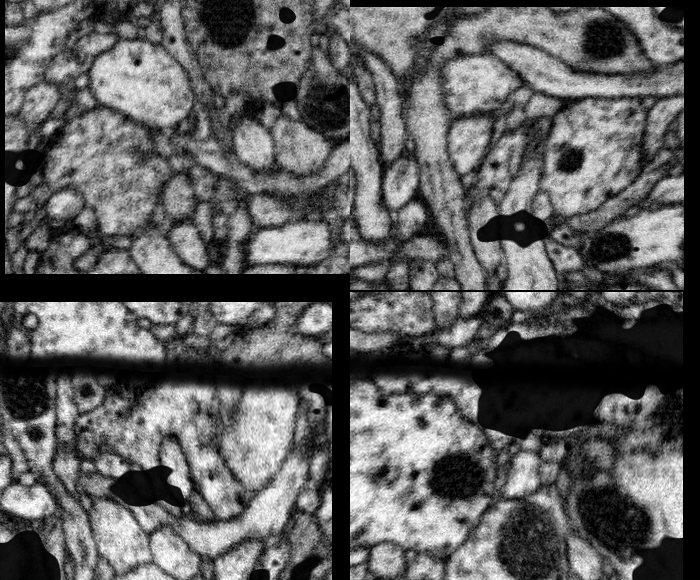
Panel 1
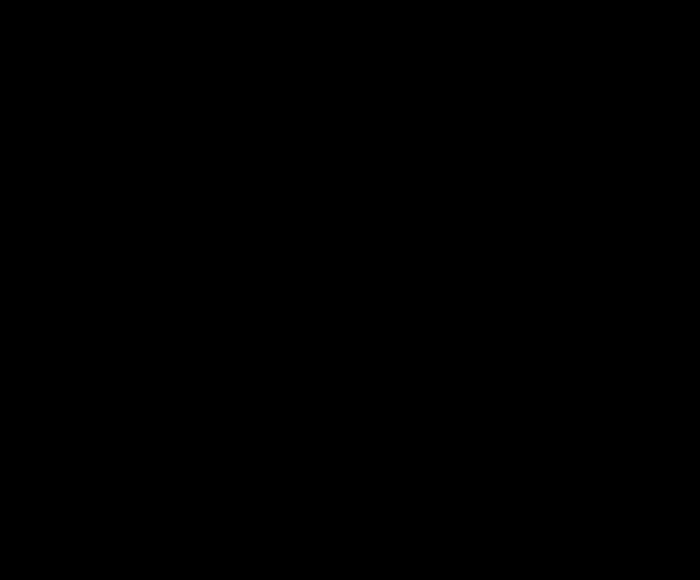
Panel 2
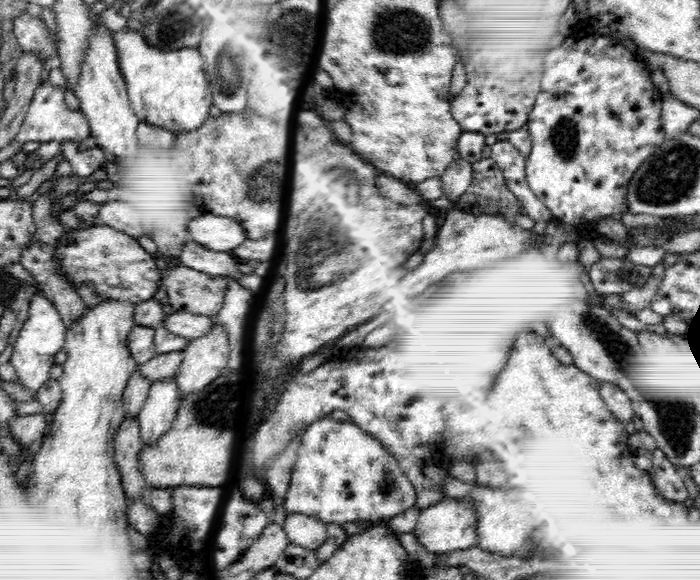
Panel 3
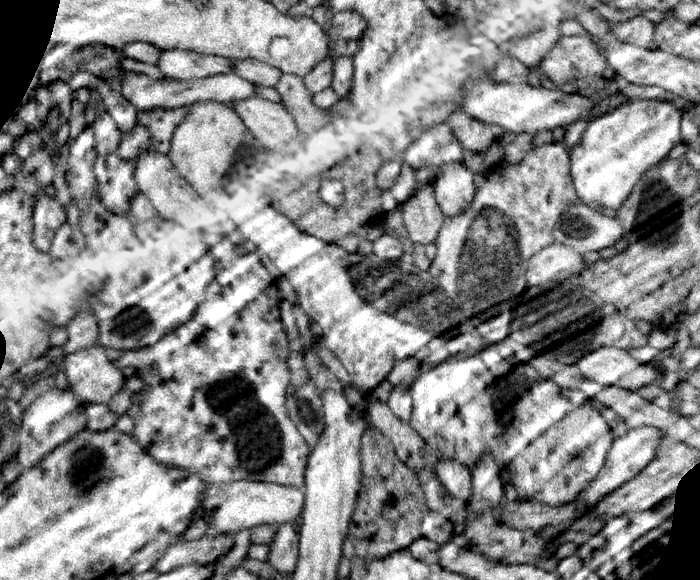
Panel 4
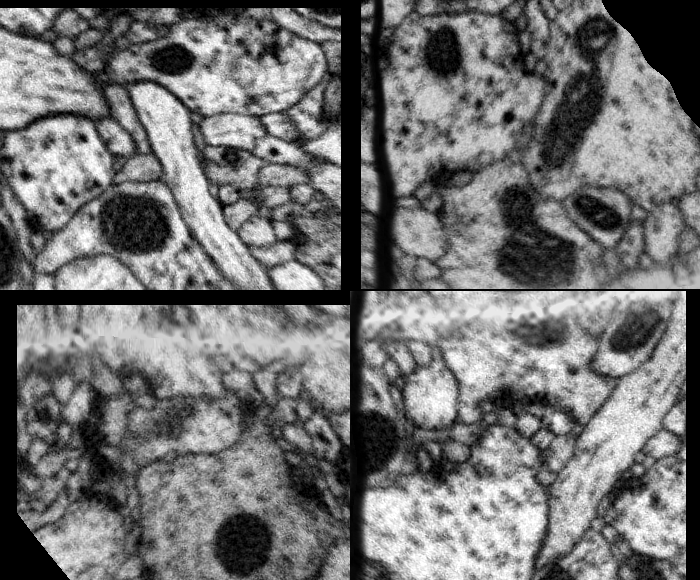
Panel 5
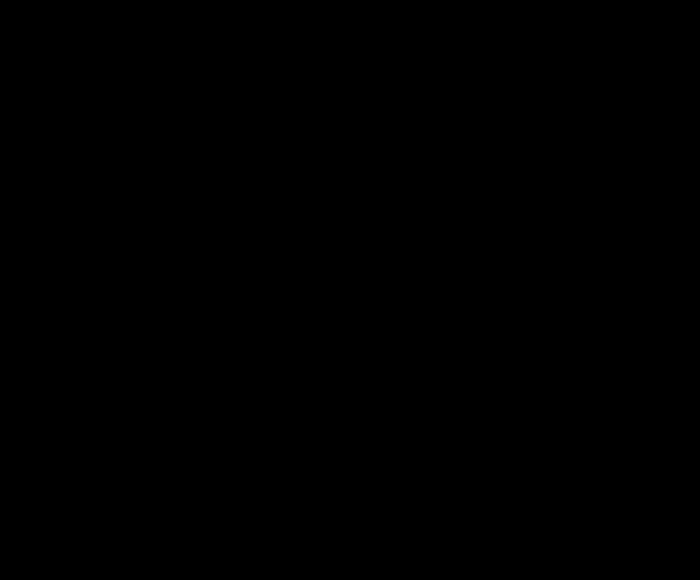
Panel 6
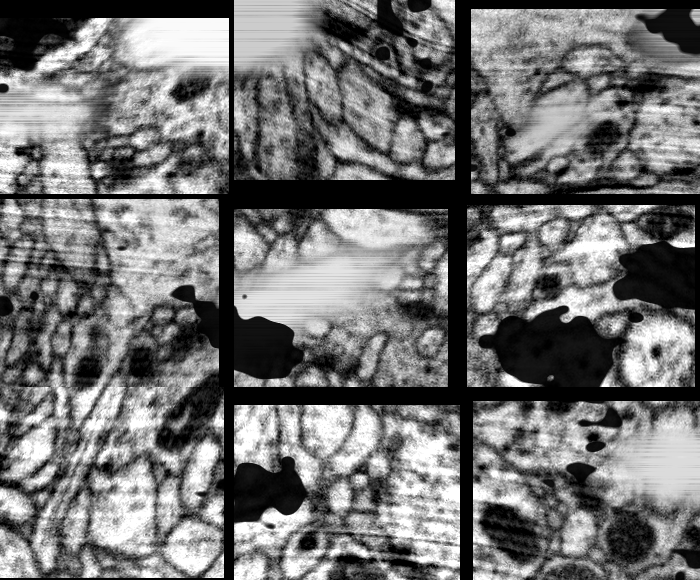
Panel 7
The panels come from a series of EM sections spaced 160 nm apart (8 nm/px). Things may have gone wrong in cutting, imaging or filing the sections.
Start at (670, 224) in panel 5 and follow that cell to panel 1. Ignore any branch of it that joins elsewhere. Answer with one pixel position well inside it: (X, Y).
(171, 553)

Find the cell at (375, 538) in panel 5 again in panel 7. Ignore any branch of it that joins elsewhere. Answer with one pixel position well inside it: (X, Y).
(160, 221)

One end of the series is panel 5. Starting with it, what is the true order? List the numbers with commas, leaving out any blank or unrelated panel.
5, 7, 1, 4, 3

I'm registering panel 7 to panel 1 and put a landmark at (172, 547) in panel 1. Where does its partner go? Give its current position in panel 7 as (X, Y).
(188, 531)

